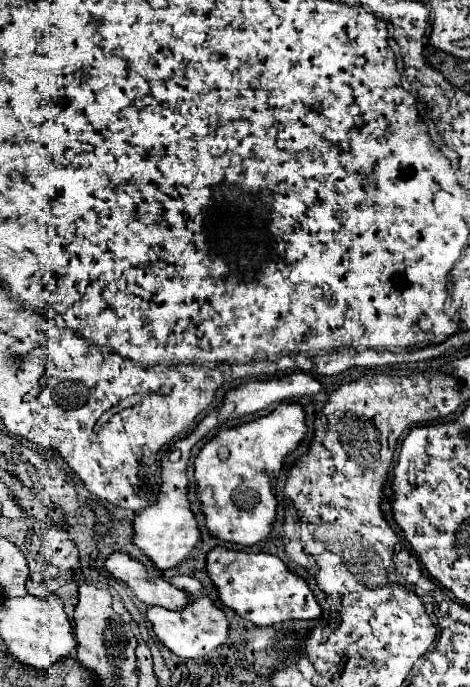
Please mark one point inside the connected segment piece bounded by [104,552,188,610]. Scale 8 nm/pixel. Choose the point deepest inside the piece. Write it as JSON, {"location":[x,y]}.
{"location":[149,587]}

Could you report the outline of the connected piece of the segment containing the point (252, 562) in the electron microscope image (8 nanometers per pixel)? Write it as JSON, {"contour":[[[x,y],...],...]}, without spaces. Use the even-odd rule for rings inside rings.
{"contour":[[[216,546],[206,556],[206,570],[218,588],[224,606],[256,626],[272,626],[286,620],[312,620],[322,616],[322,608],[308,588],[308,582],[274,554],[254,554]]]}

